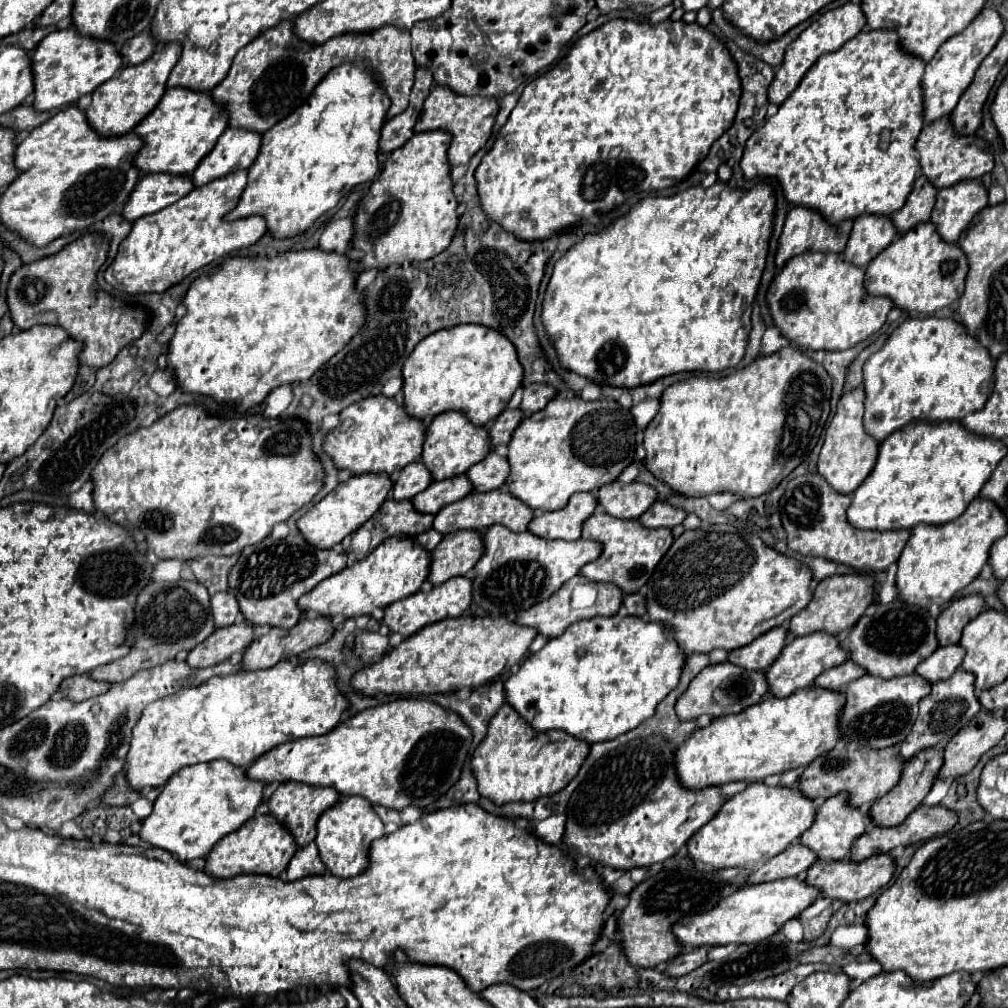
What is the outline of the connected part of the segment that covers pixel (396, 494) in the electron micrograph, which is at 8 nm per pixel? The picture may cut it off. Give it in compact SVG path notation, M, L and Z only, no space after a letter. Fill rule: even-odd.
M415 461L415 463L409 463L409 467L401 471L399 479L393 483L391 497L397 501L413 499L419 491L427 489L429 485L431 485L429 471L421 465L421 461Z

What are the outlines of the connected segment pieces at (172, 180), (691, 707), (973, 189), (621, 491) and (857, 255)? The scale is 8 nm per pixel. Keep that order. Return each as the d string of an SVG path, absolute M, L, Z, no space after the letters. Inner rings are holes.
M145 175L135 185L129 201L121 211L121 217L127 221L135 221L143 215L157 213L169 203L185 197L191 189L193 183L187 175Z
M729 661L719 663L719 665L707 665L697 677L693 677L687 691L677 699L675 713L683 721L697 719L703 713L707 713L709 717L723 717L723 715L739 713L739 711L755 705L765 693L767 693L767 689L765 689L765 673L763 671L747 671ZM723 683L725 683L725 693L721 687Z
M979 179L963 181L961 185L951 185L937 193L931 223L943 241L955 243L983 207L987 207L987 189L983 183Z
M615 479L597 493L597 503L617 519L637 519L649 505L653 505L657 491L645 483L623 483Z
M857 217L841 255L851 265L867 267L869 261L895 239L895 235L897 231L889 217Z

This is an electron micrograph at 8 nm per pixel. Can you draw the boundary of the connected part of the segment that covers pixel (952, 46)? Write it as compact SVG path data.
M983 9L967 29L963 29L959 35L953 35L945 45L939 47L933 61L925 67L923 79L921 79L921 91L923 91L923 121L933 123L935 119L941 119L953 111L957 105L961 93L971 83L977 67L987 57L987 53L995 47L999 37L1003 35L1003 21L995 9Z

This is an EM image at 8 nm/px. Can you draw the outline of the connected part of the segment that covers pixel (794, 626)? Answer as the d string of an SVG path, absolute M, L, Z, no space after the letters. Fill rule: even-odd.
M851 573L851 575L827 577L815 587L809 605L789 621L789 633L793 637L811 635L817 631L837 635L845 629L851 629L857 623L857 619L865 613L865 609L871 605L871 601L873 601L873 579L869 575Z

